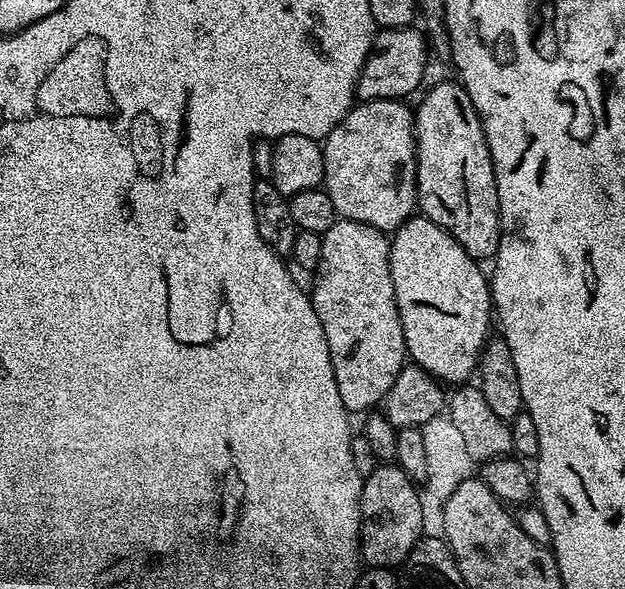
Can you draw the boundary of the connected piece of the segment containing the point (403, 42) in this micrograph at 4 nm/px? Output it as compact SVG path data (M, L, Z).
M382 28L372 37L372 45L366 54L366 62L356 83L357 101L404 100L424 80L428 68L428 40L416 29Z

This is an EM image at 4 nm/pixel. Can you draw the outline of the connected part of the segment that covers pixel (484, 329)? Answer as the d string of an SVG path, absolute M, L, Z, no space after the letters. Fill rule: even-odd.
M422 214L413 215L411 220L391 233L388 261L407 355L415 365L445 385L463 385L471 377L468 375L477 371L480 351L490 339L488 327L494 324L492 289L485 269L483 272L477 260L466 254L466 250L462 250L460 243L446 229L430 222Z

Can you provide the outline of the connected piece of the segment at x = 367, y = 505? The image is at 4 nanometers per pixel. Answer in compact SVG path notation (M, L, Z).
M395 462L377 463L376 469L368 476L363 477L364 489L360 495L360 554L365 565L374 568L389 570L403 565L412 547L422 539L422 502L420 501L421 489L417 481L406 474Z

